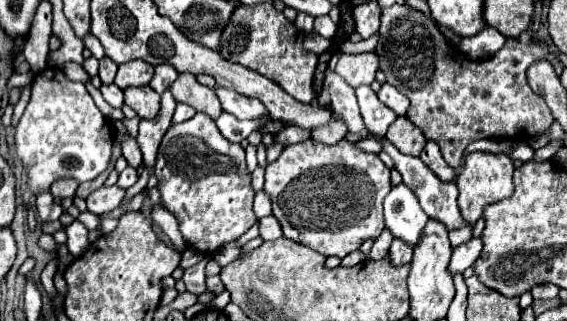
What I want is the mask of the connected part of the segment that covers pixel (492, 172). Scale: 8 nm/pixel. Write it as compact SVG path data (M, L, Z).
M469 153L465 157L465 165L463 171L457 175L455 185L459 189L459 209L461 215L467 223L475 223L481 213L483 207L489 203L495 203L499 199L505 199L513 193L513 161L507 155L493 155L493 153Z

